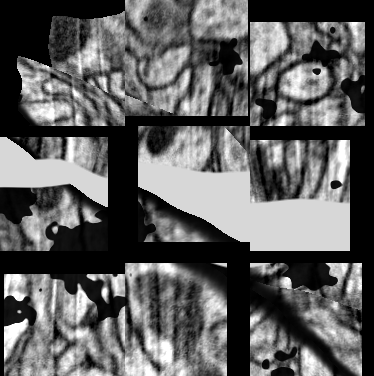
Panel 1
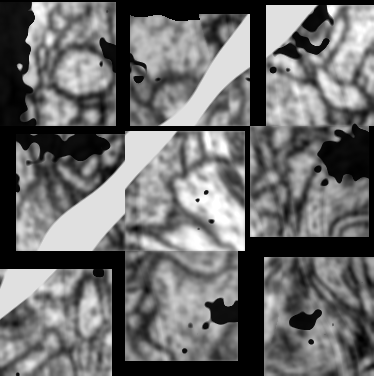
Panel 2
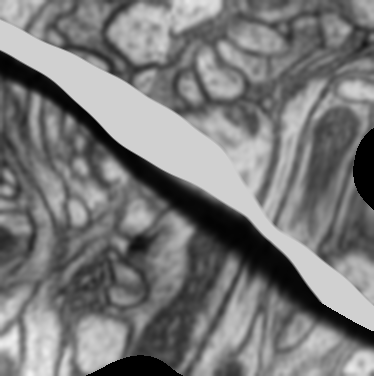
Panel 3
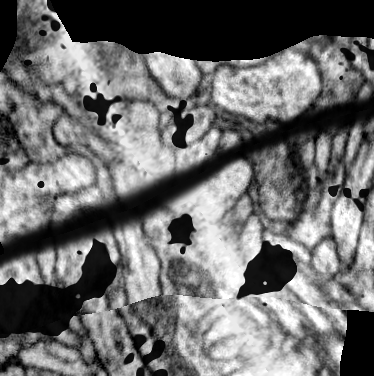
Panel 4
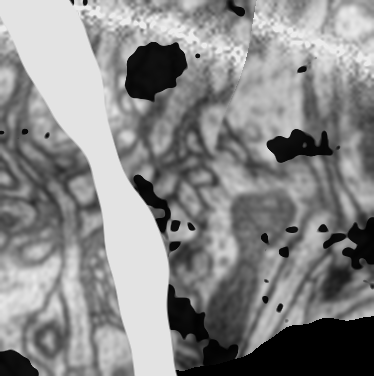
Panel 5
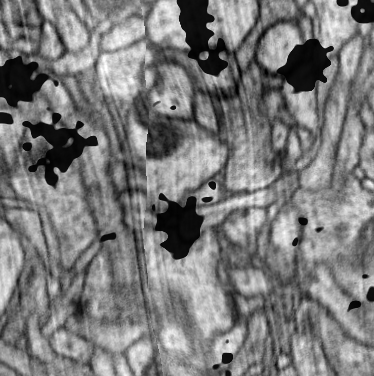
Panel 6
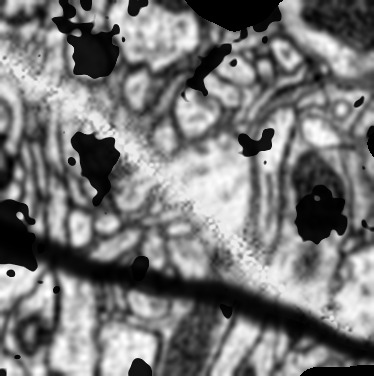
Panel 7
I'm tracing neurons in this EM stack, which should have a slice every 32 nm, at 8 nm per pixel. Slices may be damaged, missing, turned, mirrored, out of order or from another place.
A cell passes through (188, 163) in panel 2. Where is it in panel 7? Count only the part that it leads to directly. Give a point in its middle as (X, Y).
(164, 133)

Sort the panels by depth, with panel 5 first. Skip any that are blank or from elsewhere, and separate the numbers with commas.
5, 7, 3, 4, 1, 6, 2

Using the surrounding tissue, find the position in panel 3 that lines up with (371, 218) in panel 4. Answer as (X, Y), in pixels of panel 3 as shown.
(27, 186)

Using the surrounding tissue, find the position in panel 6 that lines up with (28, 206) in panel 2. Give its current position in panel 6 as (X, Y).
(351, 179)

